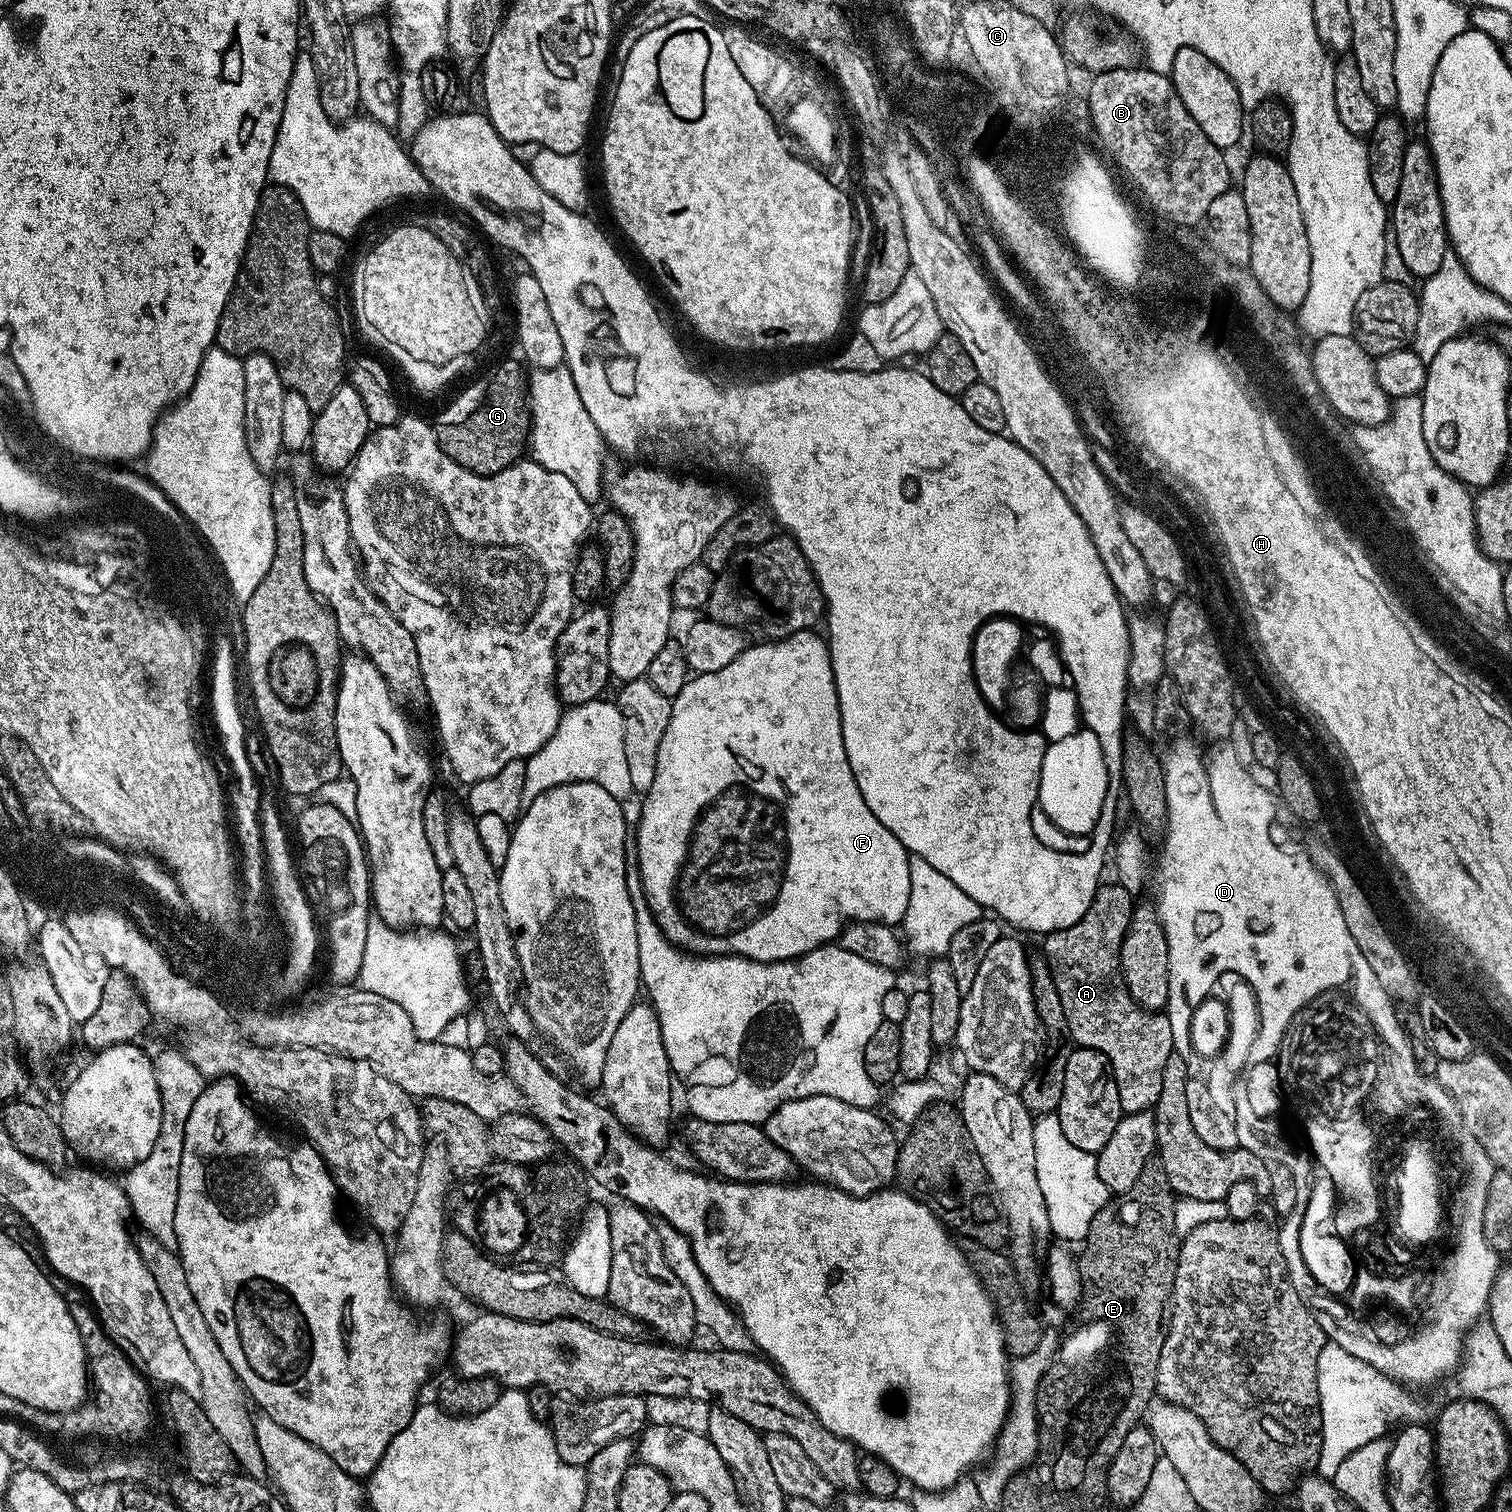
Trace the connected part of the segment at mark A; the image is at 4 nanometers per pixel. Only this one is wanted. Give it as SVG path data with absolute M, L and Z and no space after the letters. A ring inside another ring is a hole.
M1101 883L1090 902L1090 910L1086 910L1086 914L1082 914L1074 926L1047 933L1043 937L1042 949L1042 955L1052 971L1054 986L1058 986L1062 1010L1066 1010L1068 1035L1079 1047L1098 1050L1108 1060L1112 1077L1118 1086L1120 1110L1124 1114L1155 1109L1158 1094L1162 1094L1162 1070L1166 1070L1166 1058L1174 1055L1167 1015L1163 1011L1150 1012L1136 1004L1120 969L1120 947L1130 926L1133 907L1133 893L1125 890L1120 883Z

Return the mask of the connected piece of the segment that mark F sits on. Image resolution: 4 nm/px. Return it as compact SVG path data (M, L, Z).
M809 630L809 631L807 631L807 632L795 632L795 633L794 633L794 634L790 634L790 635L789 635L789 636L787 636L787 638L786 638L786 639L785 639L785 640L768 640L768 641L767 641L767 642L760 642L760 643L764 643L764 644L756 644L756 645L754 645L754 646L753 646L753 648L752 648L752 645L751 645L751 646L748 646L748 647L745 647L745 650L744 650L744 652L743 652L743 653L742 653L742 654L738 654L738 658L734 658L734 662L730 662L730 663L728 663L728 665L726 665L726 666L722 666L722 670L714 670L714 671L713 671L713 672L702 672L702 673L699 673L699 674L696 674L696 675L693 675L693 676L692 676L692 677L691 677L691 678L689 678L689 679L688 679L688 681L687 681L687 682L686 682L686 686L682 686L682 690L681 690L681 691L680 691L680 693L679 693L679 694L677 694L677 695L676 695L676 696L673 696L673 697L671 697L671 701L672 701L672 713L671 713L671 714L670 714L670 726L666 726L666 734L662 734L662 746L658 746L658 770L654 770L654 782L653 782L653 784L652 784L652 785L650 785L650 790L649 790L649 791L648 791L648 792L645 792L645 793L643 793L643 796L642 796L642 801L643 801L643 804L642 804L642 806L641 806L641 820L640 820L640 821L639 821L639 822L638 822L638 823L637 823L637 824L636 824L636 826L635 826L635 827L634 827L634 844L635 844L635 840L636 840L636 860L635 860L635 856L634 856L634 864L635 864L635 867L636 867L636 868L637 868L637 869L638 869L638 871L639 871L639 874L640 874L640 884L641 884L641 886L642 886L642 887L644 887L644 897L645 897L645 898L646 898L646 902L647 902L647 903L648 903L648 907L647 907L647 911L648 911L648 912L649 912L649 913L651 913L651 912L652 912L652 916L653 916L653 918L654 918L654 919L656 919L656 920L653 920L653 921L654 921L654 924L655 924L655 927L658 927L658 928L660 928L660 929L661 929L661 930L662 930L662 934L663 934L663 935L664 935L664 937L666 937L666 939L667 939L667 940L668 940L668 941L670 941L670 943L672 943L672 944L675 944L675 945L676 945L676 947L677 947L677 948L679 948L679 949L681 949L681 950L683 950L683 951L684 951L684 952L685 952L685 953L688 953L688 954L695 954L695 955L698 955L698 956L744 956L744 957L746 957L746 958L747 958L747 959L748 959L748 960L757 960L757 961L758 961L758 962L762 962L762 963L763 963L763 964L773 964L773 963L774 963L774 962L782 962L782 961L783 961L783 960L799 960L799 959L801 959L801 958L802 958L802 957L804 957L804 956L805 956L805 954L807 954L807 952L811 952L811 951L812 951L812 950L814 950L814 949L815 949L815 948L818 948L818 949L823 949L823 948L824 948L824 947L825 947L825 946L828 946L828 945L831 945L831 944L828 944L828 943L830 943L830 942L831 942L831 940L832 940L832 943L833 943L833 941L835 941L835 940L836 940L836 939L837 939L837 937L839 937L839 934L840 934L840 932L841 932L841 931L842 931L842 930L843 930L843 929L844 929L844 925L845 925L845 923L846 923L846 922L851 922L851 921L853 921L853 920L878 920L878 921L880 921L880 923L881 923L881 924L891 924L891 925L893 925L893 926L896 926L896 925L899 925L899 924L900 924L900 923L901 923L901 921L903 921L903 918L904 918L904 915L905 915L905 914L906 914L906 910L907 910L907 909L908 909L908 903L909 903L909 902L910 902L910 862L909 862L909 861L908 861L908 857L909 857L909 855L910 855L910 853L909 853L909 852L907 852L907 851L906 851L906 849L904 849L904 847L903 847L903 846L902 846L902 842L898 842L898 838L894 838L894 834L890 834L890 830L886 830L886 826L882 826L882 822L878 822L878 818L874 818L874 814L870 814L870 806L866 806L866 798L862 798L862 790L858 790L858 782L854 782L854 770L850 770L850 762L849 762L849 761L848 761L848 759L847 759L847 758L846 758L846 746L845 746L845 745L844 745L844 743L843 743L843 742L842 742L842 718L841 718L841 717L840 717L840 707L839 707L839 706L838 706L838 694L837 694L837 693L836 693L836 683L835 683L835 682L834 682L834 670L833 670L833 669L832 669L832 663L831 663L831 662L830 662L830 650L829 650L829 649L828 649L828 642L827 642L827 639L825 639L825 637L824 637L824 636L823 636L823 635L821 635L821 633L820 633L820 636L819 636L819 634L818 634L818 633L819 633L819 631L816 631L816 630Z

